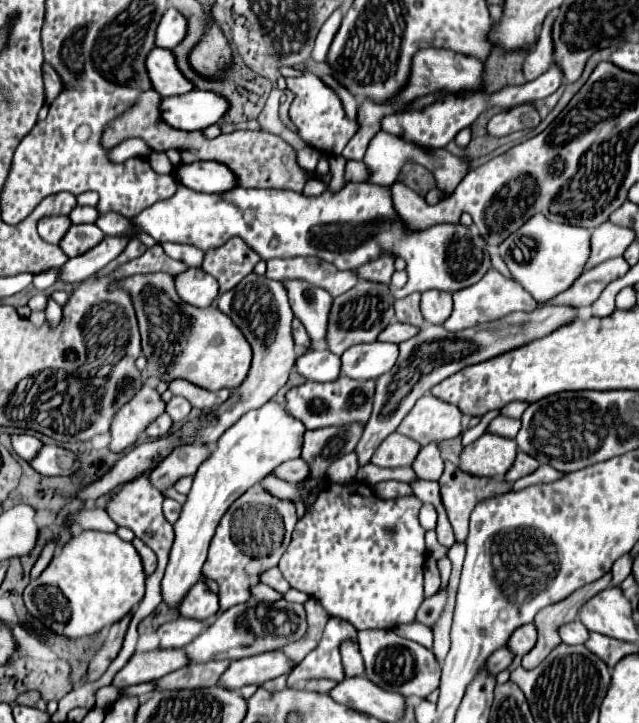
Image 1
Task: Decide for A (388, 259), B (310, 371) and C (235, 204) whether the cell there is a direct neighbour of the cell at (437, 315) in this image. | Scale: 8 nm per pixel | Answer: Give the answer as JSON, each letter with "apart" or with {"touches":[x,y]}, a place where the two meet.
{"A":"apart","B":"apart","C":{"touches":[437,290]}}

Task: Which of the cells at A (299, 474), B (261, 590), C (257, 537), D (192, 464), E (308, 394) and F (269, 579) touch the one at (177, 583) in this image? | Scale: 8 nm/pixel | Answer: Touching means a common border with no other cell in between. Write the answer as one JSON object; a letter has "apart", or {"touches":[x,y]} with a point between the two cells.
{"A":{"touches":[286,461]},"B":"apart","C":{"touches":[217,526]},"D":{"touches":[203,462]},"E":{"touches":[294,417]},"F":"apart"}

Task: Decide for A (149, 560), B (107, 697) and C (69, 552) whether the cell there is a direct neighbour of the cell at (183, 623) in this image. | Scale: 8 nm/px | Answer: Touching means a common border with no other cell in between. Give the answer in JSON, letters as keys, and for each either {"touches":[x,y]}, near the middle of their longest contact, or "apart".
{"A":"apart","B":"apart","C":"apart"}

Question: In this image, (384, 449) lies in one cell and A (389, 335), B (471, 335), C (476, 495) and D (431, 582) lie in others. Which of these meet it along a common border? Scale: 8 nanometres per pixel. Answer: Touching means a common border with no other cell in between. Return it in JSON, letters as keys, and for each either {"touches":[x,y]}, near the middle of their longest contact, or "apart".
{"A":"apart","B":{"touches":[379,444]},"C":"apart","D":"apart"}

